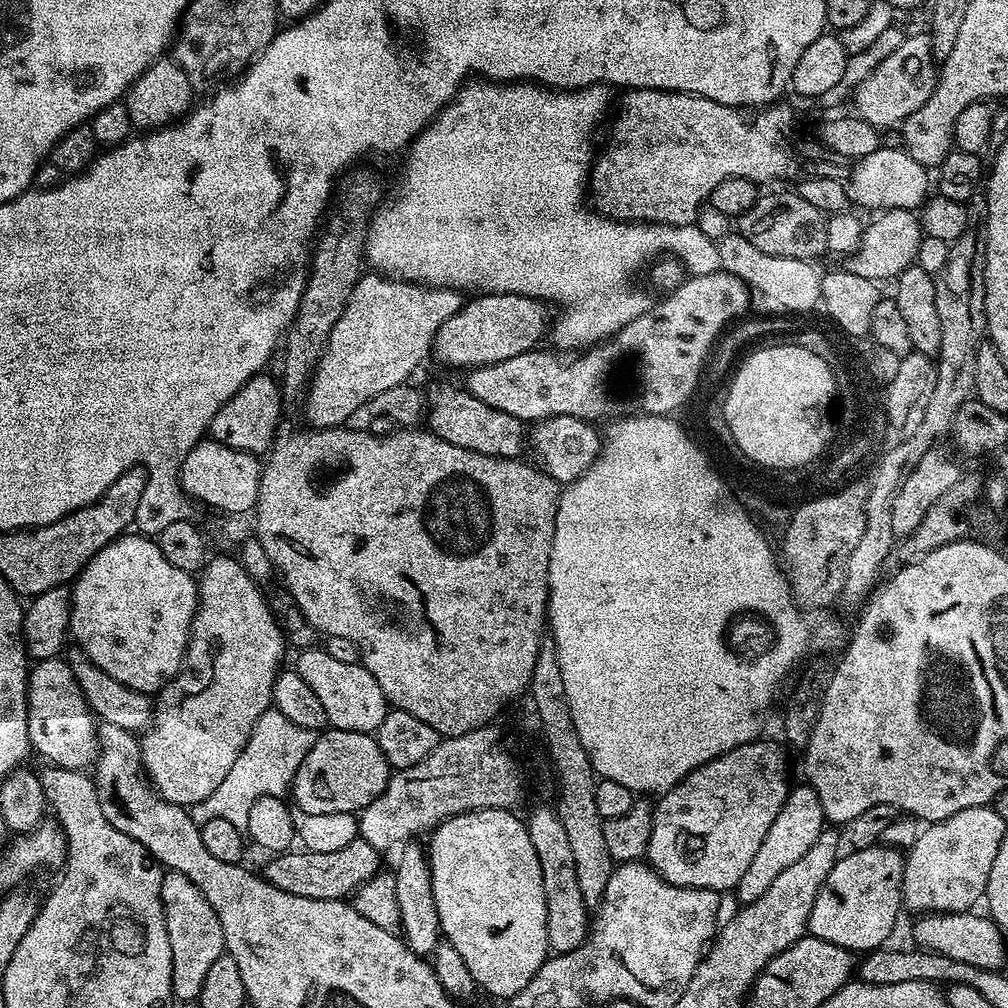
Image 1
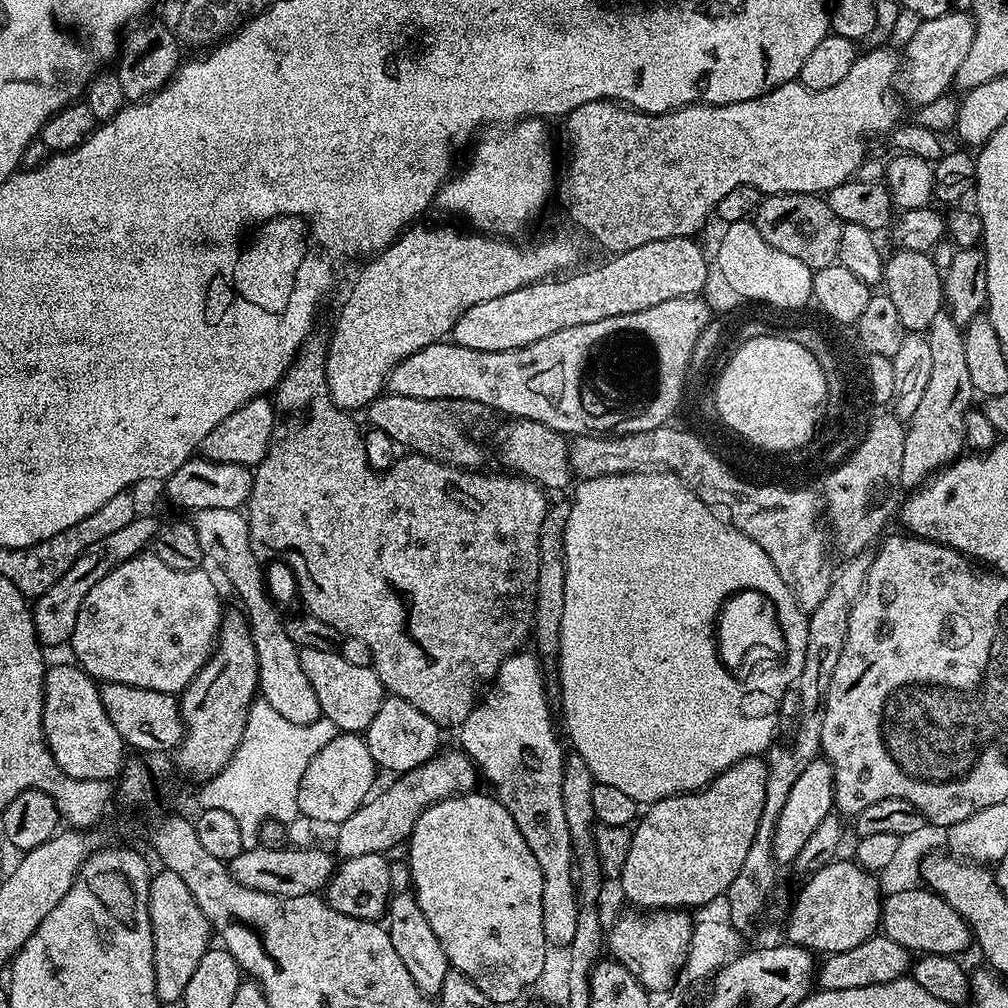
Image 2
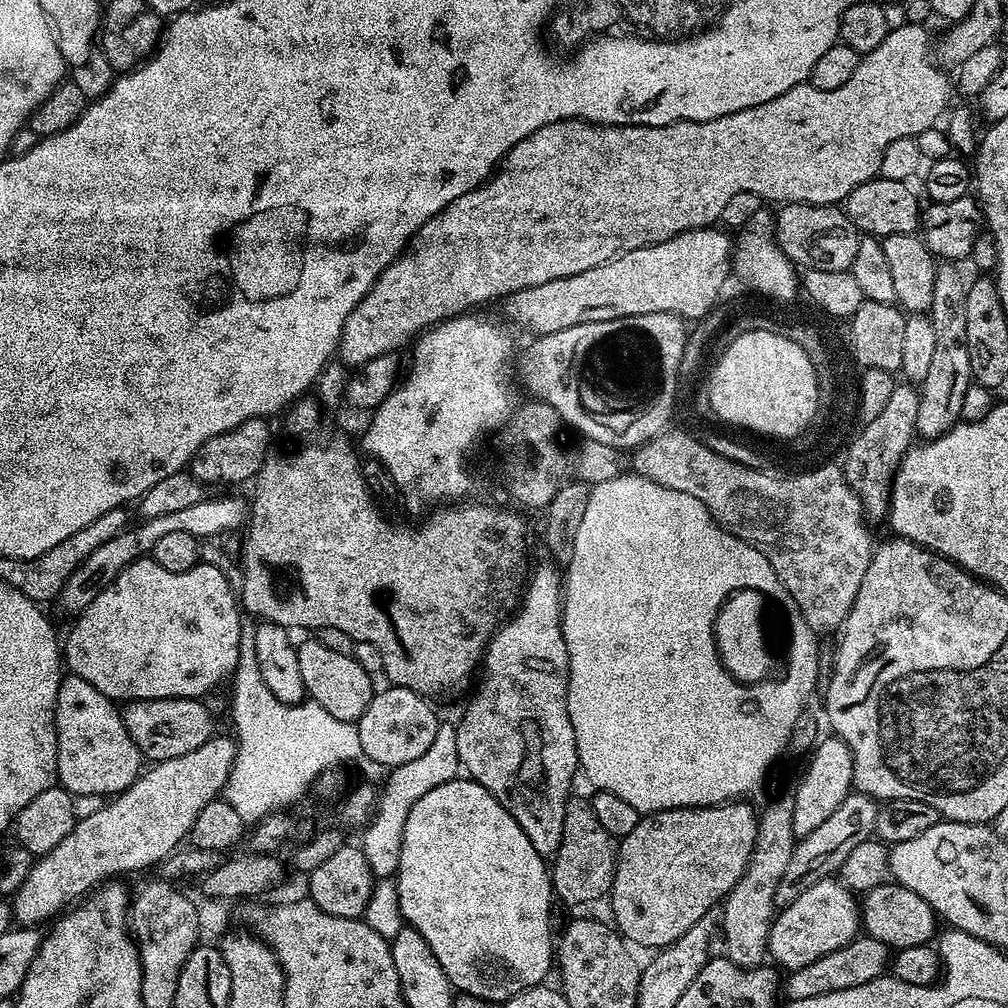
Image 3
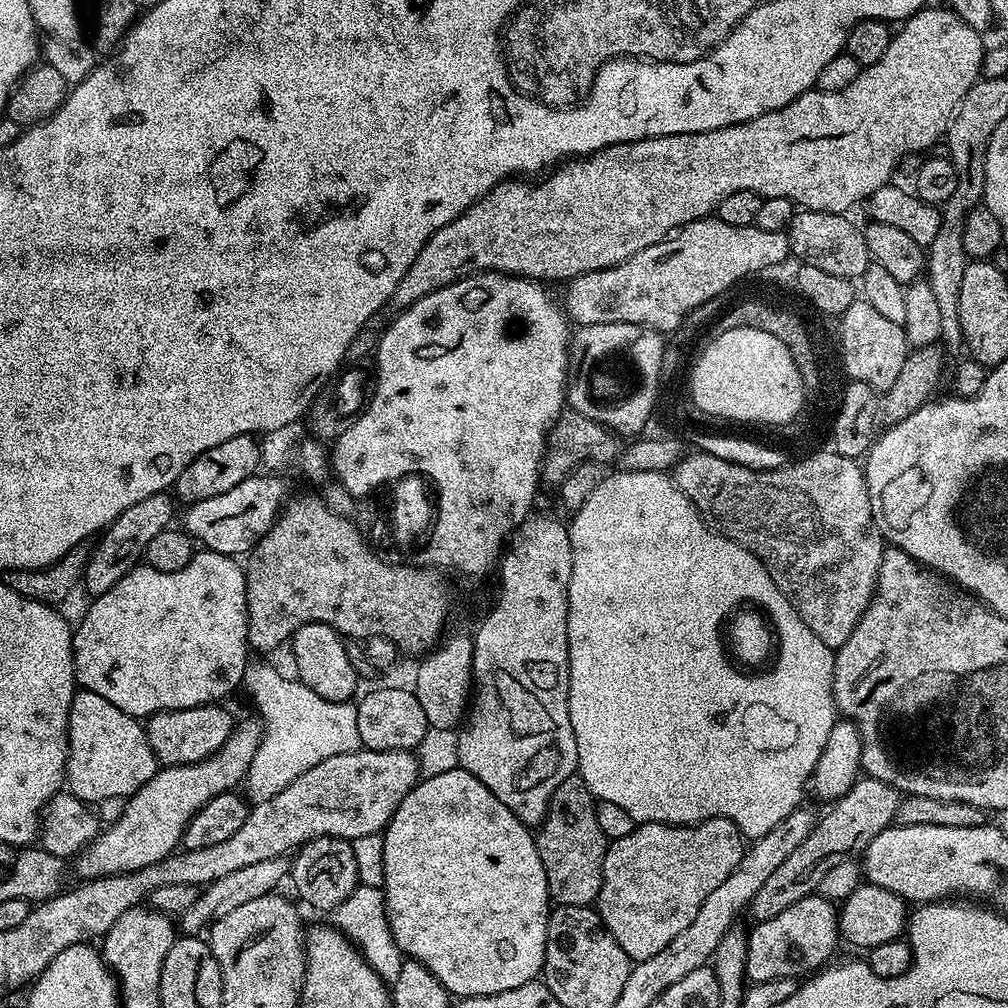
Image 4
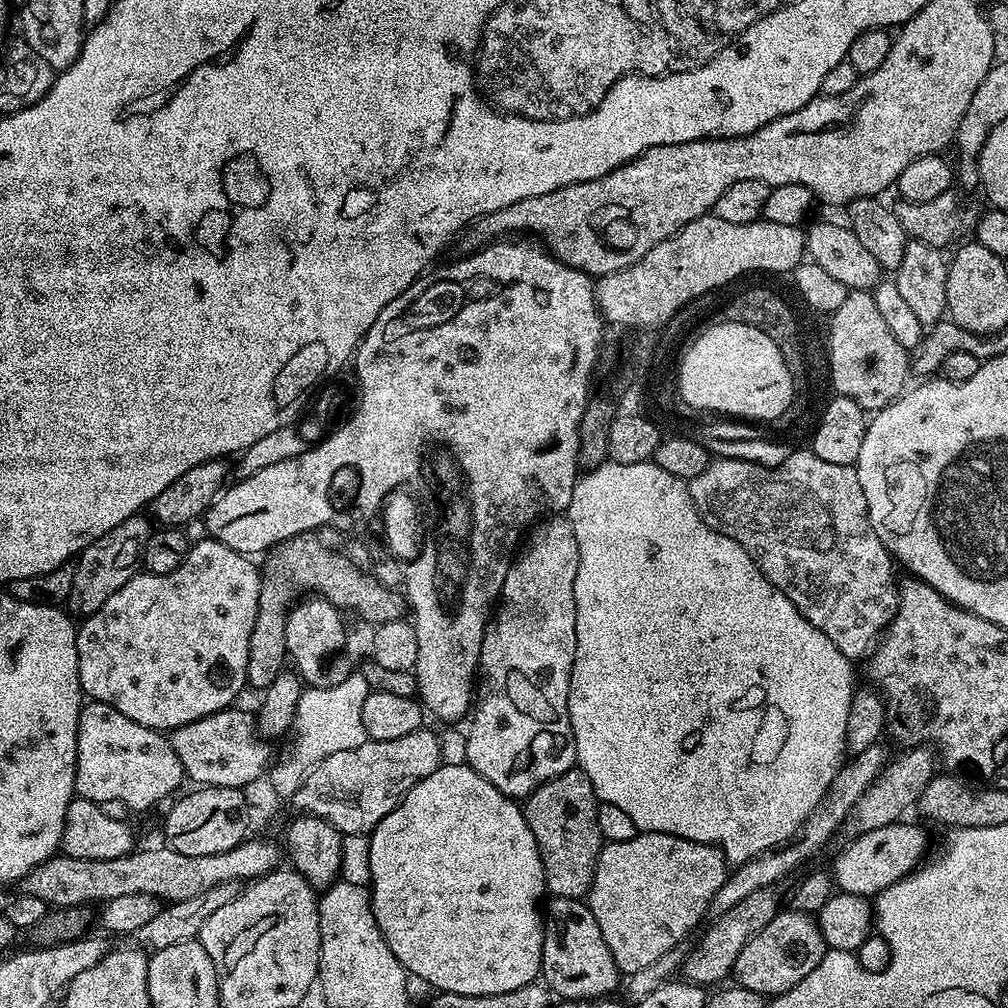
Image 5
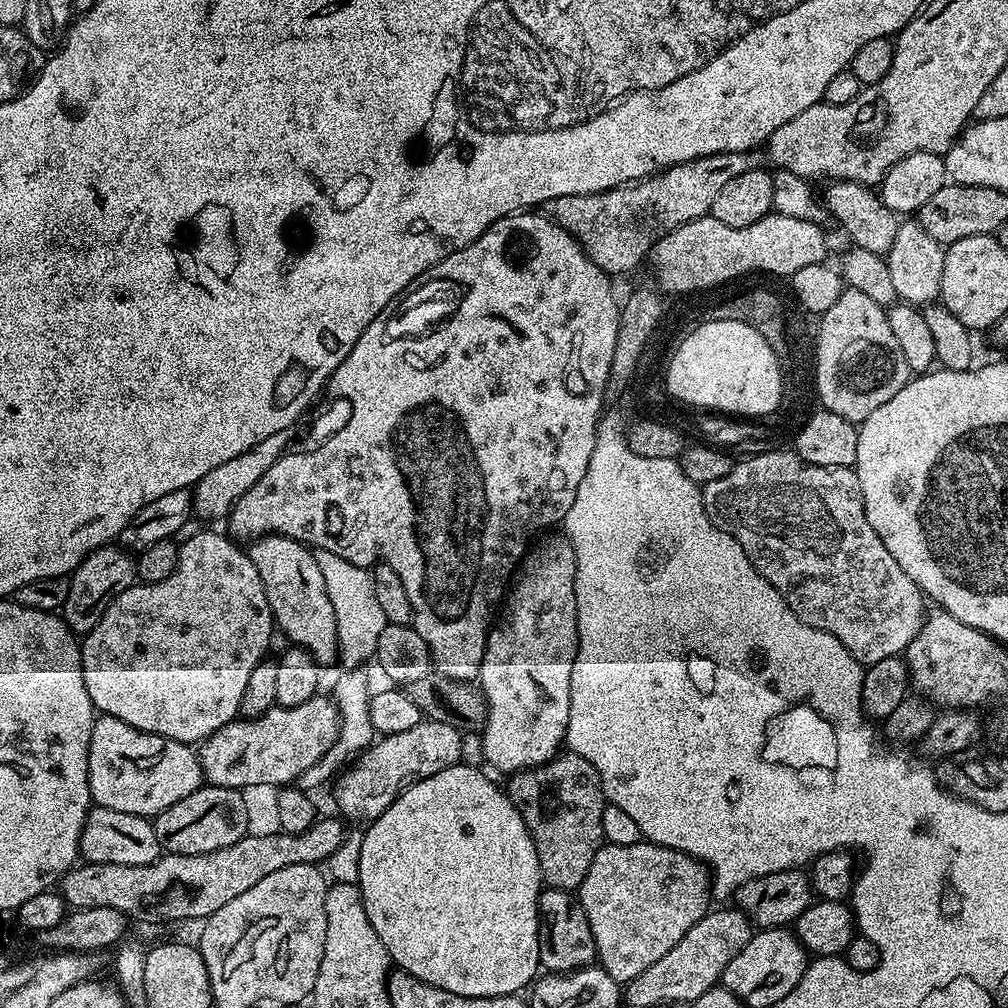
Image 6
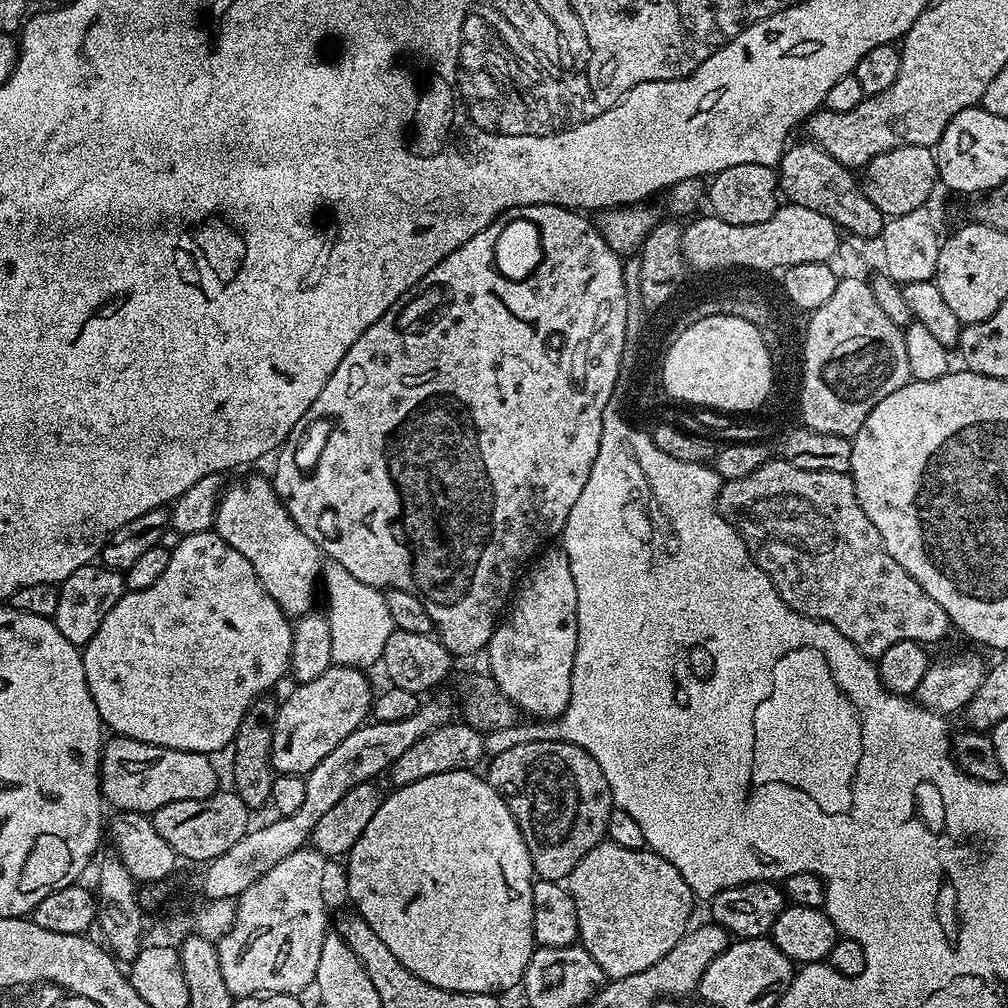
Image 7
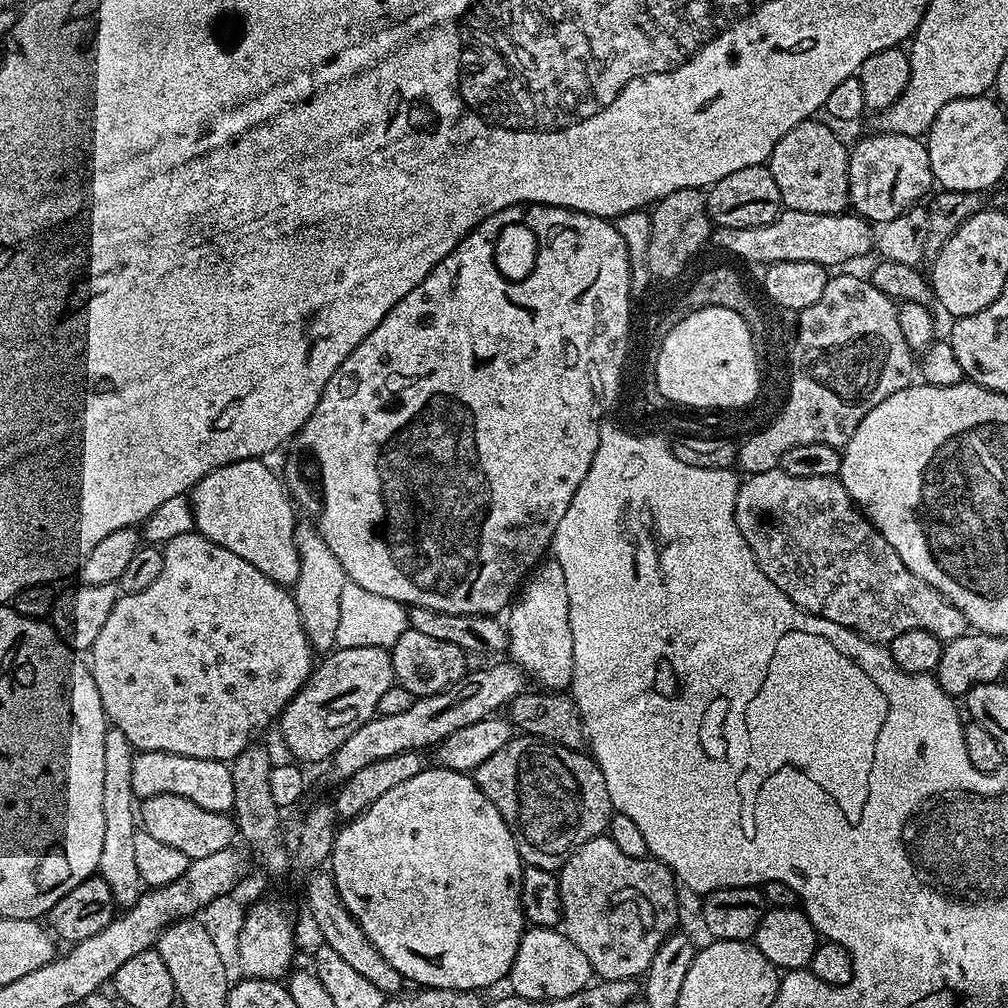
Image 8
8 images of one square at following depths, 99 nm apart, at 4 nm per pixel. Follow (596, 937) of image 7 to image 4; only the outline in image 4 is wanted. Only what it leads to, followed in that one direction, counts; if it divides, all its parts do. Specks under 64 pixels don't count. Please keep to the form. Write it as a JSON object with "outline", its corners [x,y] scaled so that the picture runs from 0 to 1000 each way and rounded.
{"outline":[[[720,812],[695,817],[632,817],[621,831],[604,836],[590,900],[624,952],[649,950],[688,915],[696,895],[732,859],[739,844],[740,830]]]}

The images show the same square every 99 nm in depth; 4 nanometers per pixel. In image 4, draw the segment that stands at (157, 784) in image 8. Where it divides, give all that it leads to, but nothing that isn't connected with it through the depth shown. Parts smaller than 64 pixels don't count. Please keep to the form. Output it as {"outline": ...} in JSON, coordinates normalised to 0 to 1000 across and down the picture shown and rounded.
{"outline":[[[77,685],[67,709],[67,755],[63,761],[66,785],[78,794],[115,794],[132,790],[157,764],[157,755],[138,713],[105,696],[101,688]]]}

